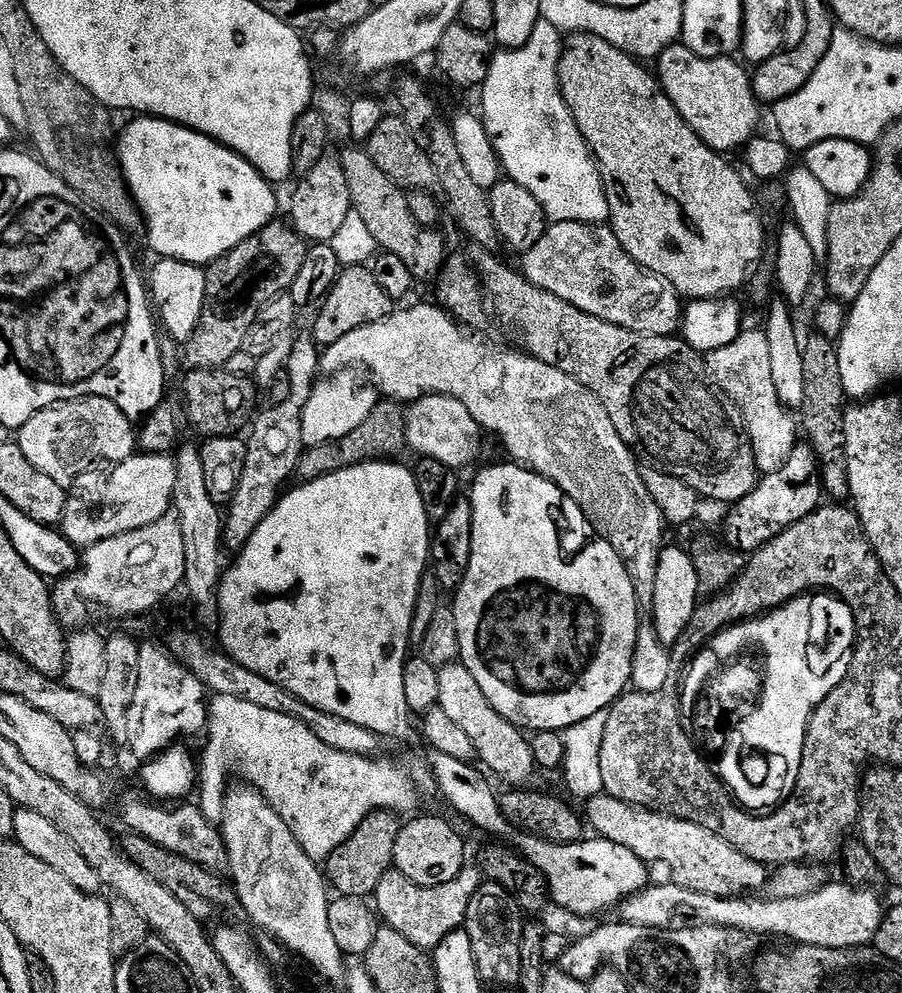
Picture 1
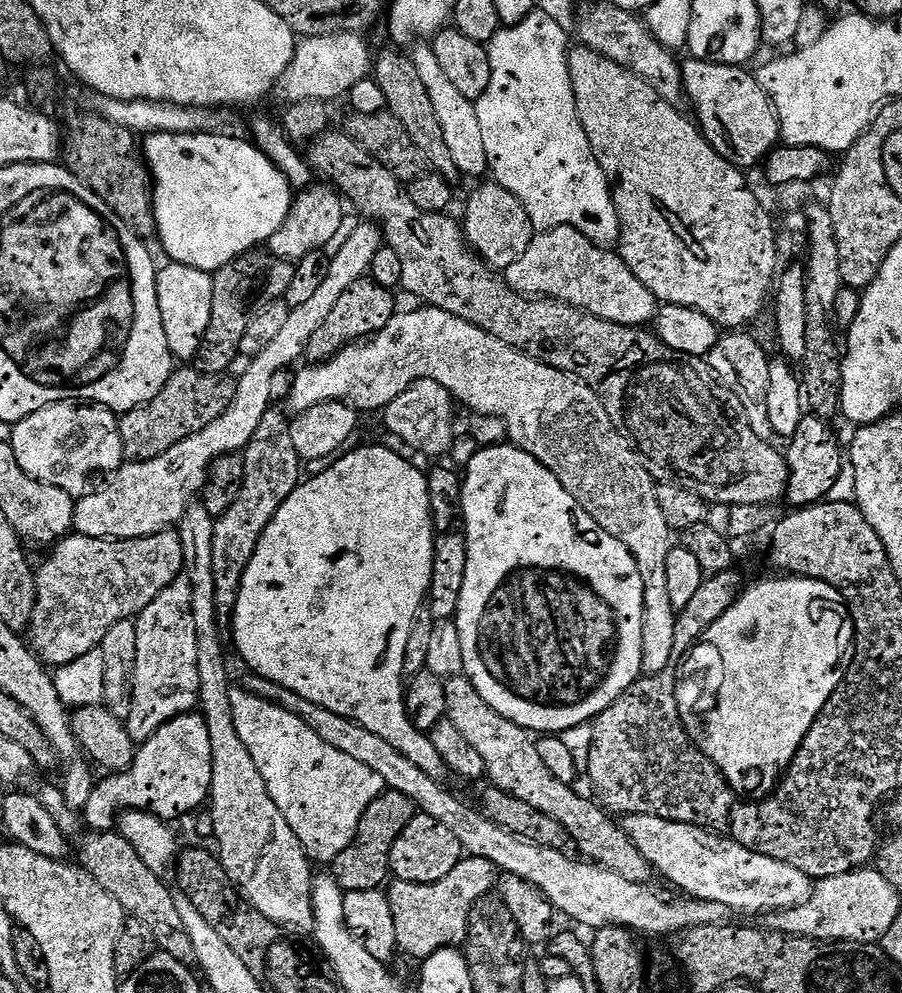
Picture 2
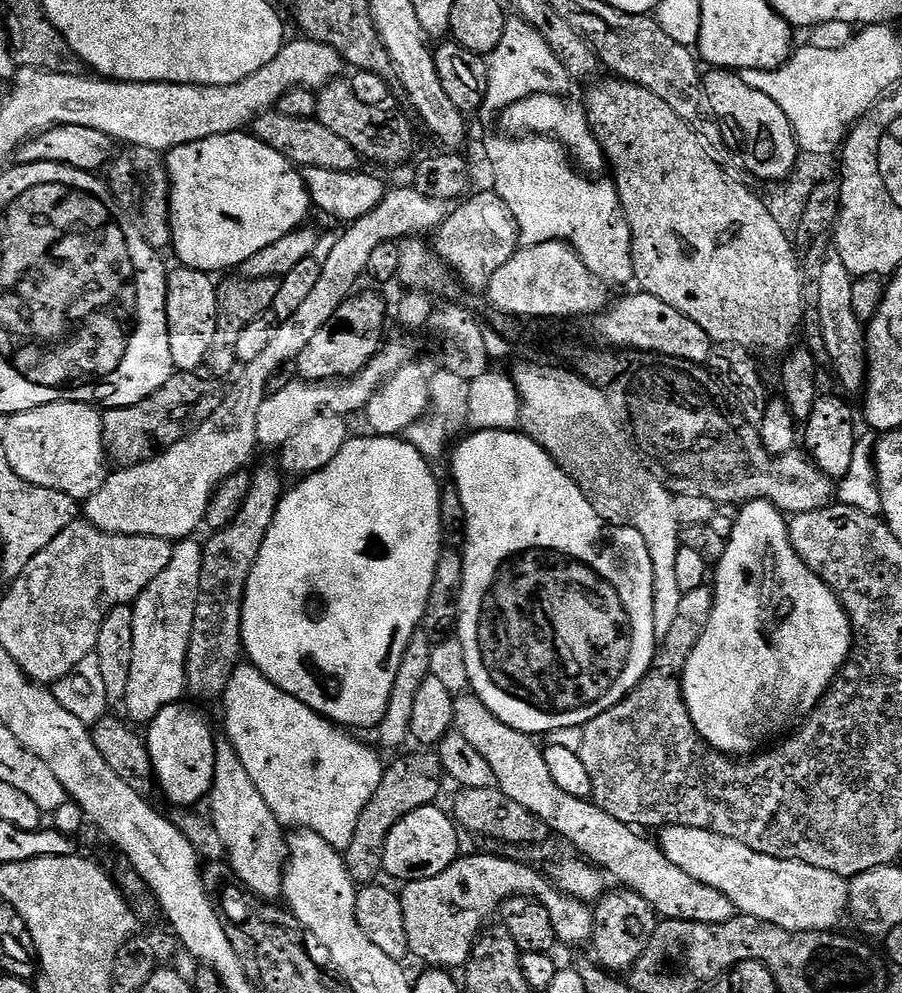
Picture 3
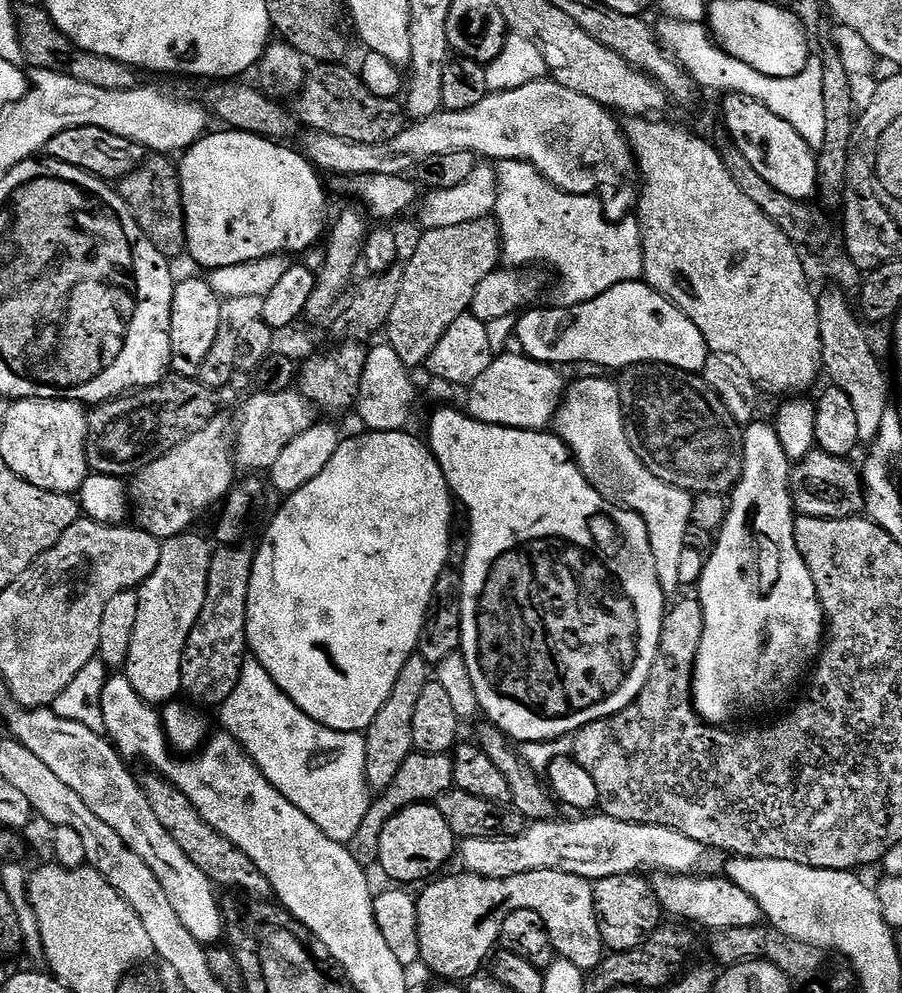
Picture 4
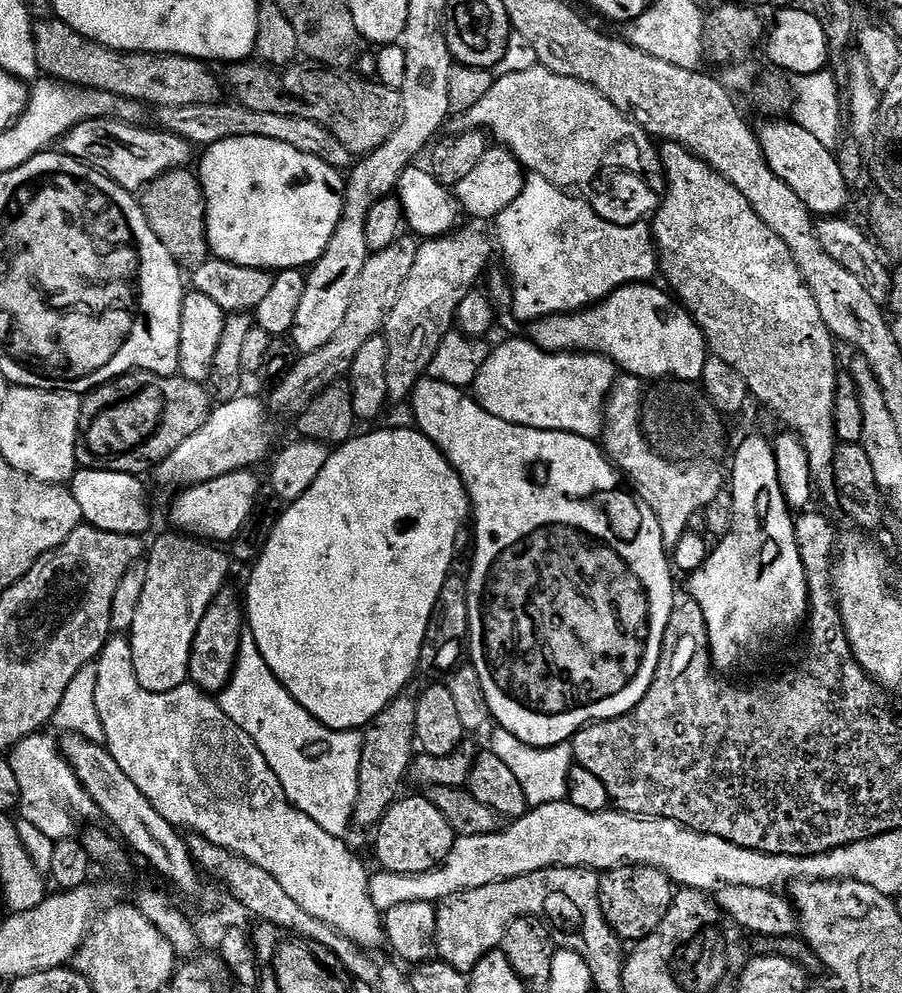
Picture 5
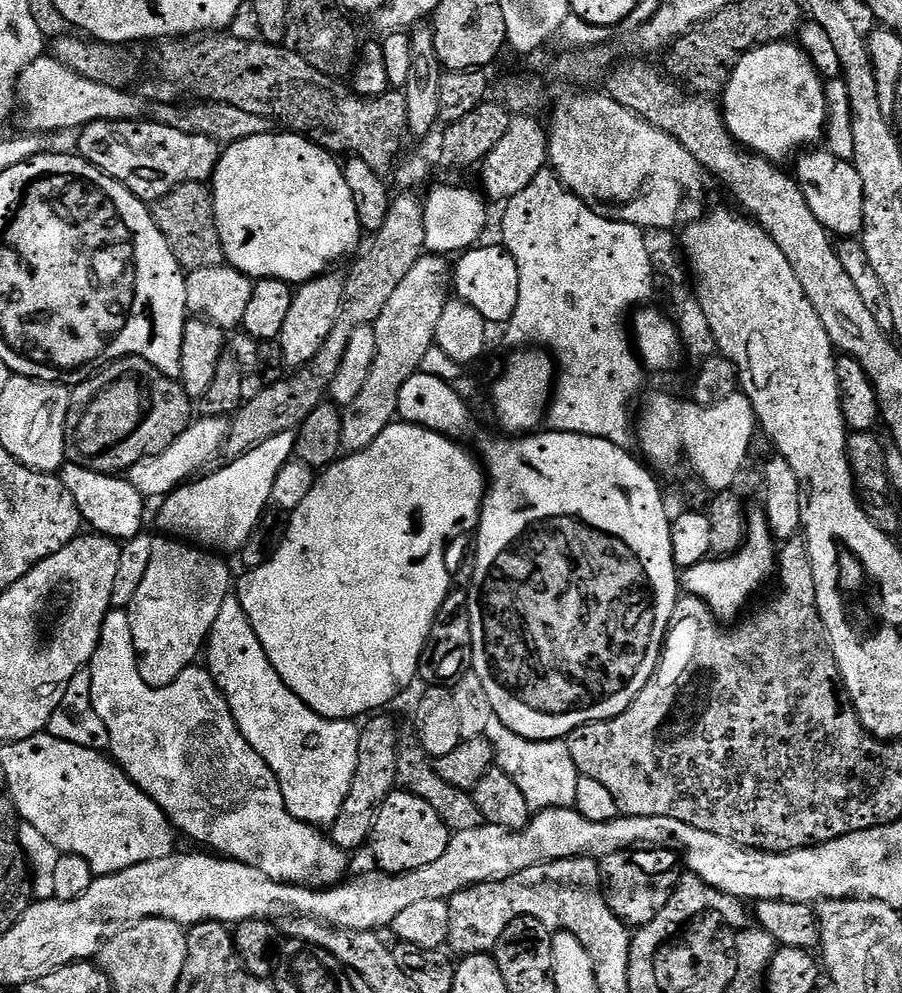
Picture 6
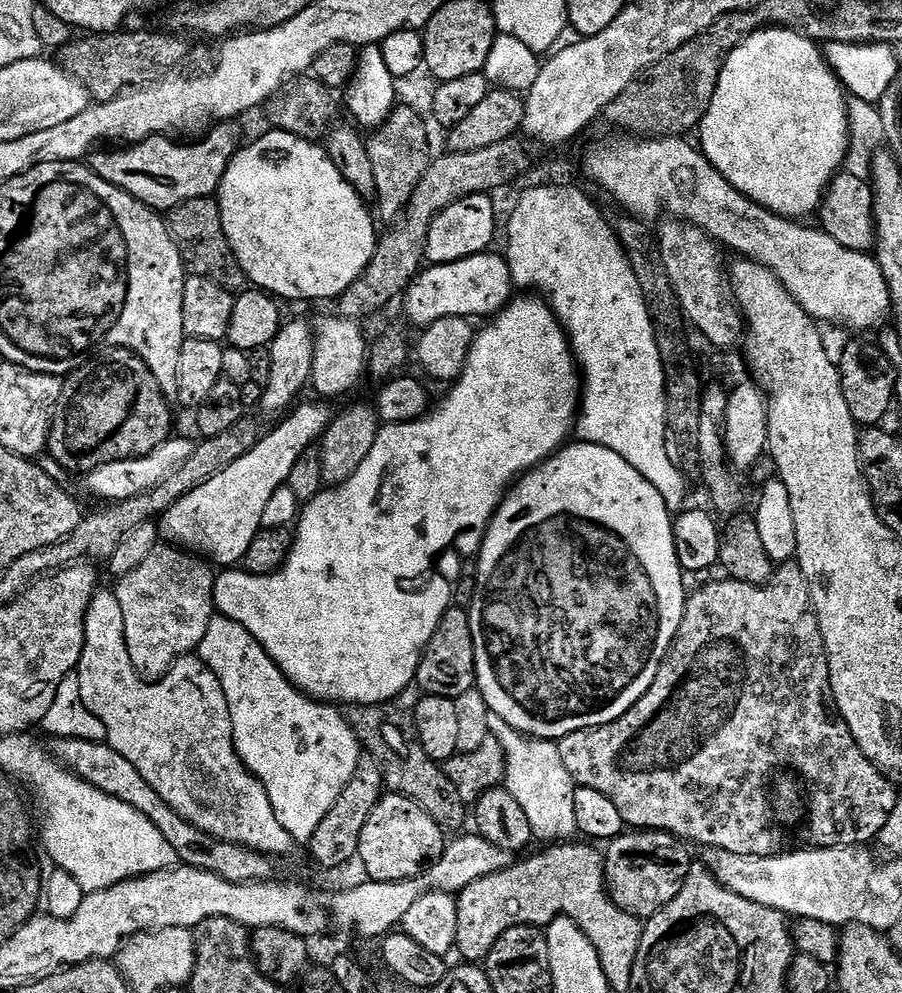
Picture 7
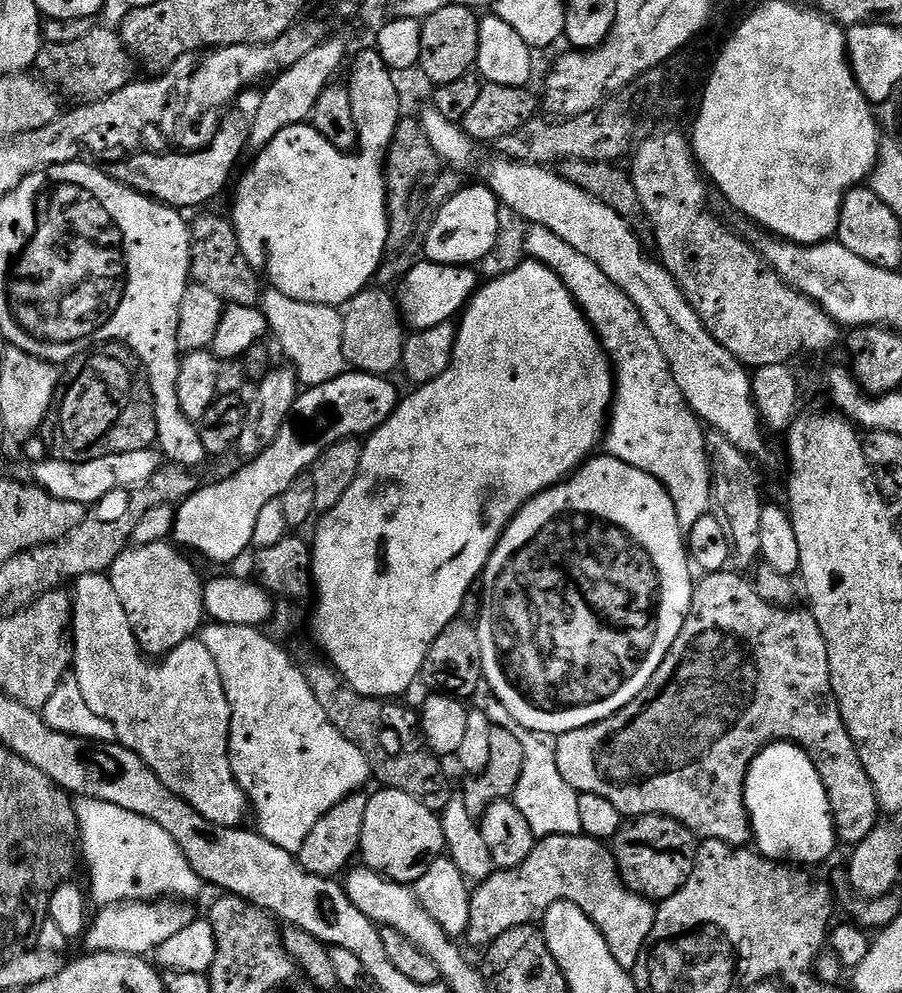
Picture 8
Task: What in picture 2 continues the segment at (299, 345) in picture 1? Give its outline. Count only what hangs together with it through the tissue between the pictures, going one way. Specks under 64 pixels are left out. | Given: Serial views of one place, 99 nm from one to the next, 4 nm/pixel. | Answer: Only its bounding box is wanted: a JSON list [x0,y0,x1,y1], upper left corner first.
[214,411,302,618]

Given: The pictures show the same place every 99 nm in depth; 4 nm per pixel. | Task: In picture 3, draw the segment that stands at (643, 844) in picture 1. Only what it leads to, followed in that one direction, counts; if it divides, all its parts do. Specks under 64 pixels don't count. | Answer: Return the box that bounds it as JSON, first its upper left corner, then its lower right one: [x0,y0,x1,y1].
[658,824,849,932]

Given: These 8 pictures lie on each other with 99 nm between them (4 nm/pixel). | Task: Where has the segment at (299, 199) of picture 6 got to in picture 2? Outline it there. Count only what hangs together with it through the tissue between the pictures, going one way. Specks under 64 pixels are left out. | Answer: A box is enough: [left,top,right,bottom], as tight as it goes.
[142,132,292,274]

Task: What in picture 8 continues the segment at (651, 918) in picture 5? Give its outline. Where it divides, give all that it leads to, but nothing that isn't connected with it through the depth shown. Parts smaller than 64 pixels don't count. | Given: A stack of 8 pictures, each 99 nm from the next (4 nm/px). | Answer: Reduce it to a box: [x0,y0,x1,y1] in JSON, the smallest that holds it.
[610,816,698,900]

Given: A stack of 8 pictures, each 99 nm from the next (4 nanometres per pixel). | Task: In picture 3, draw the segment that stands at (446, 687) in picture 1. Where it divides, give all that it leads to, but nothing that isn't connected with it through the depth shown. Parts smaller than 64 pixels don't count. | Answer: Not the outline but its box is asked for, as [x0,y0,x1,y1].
[452,694,737,924]

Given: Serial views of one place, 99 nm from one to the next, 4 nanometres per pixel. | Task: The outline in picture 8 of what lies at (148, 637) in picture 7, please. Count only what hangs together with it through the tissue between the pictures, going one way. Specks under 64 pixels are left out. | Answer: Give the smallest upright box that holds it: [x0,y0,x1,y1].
[106,542,206,658]

